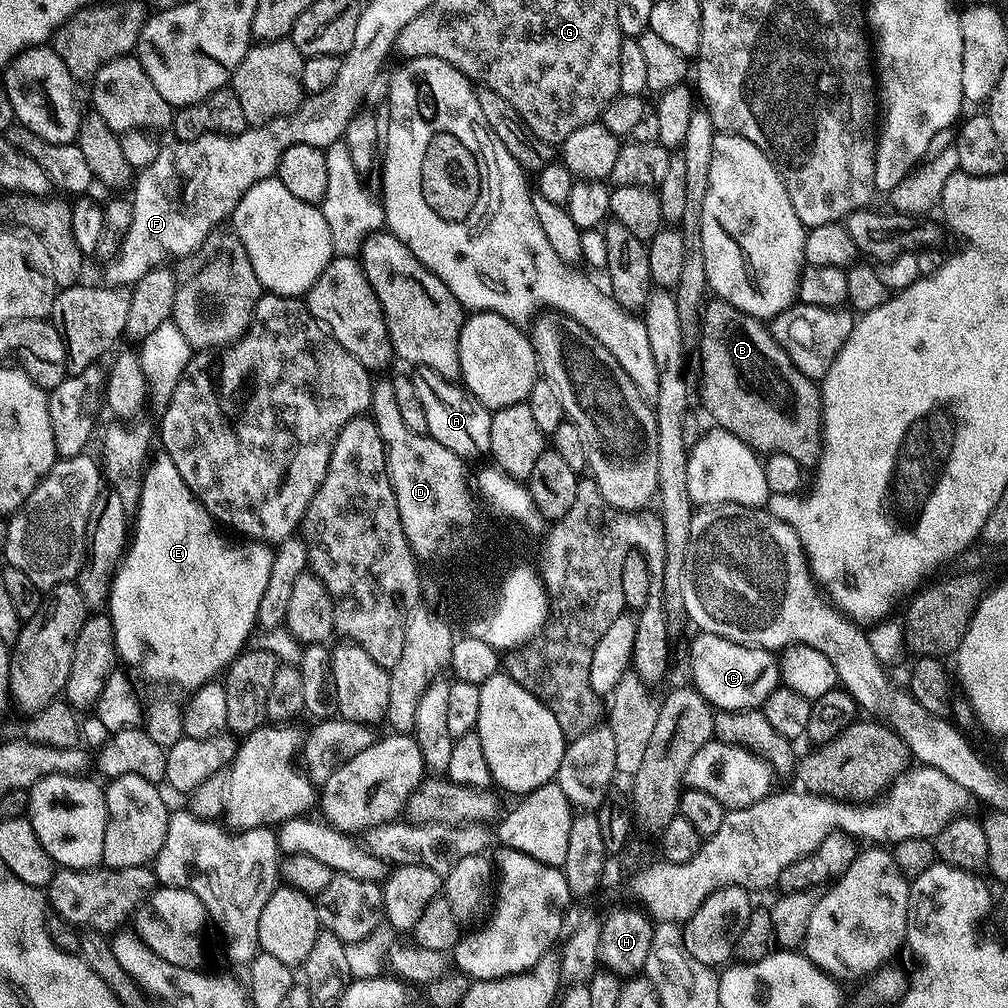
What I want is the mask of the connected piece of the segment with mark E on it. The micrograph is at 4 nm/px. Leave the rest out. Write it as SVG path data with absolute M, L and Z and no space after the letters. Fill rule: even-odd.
M163 450L157 451L145 467L130 539L123 558L116 565L106 605L106 615L112 623L112 643L116 645L121 665L140 668L141 674L152 680L199 690L224 672L220 664L216 664L216 668L208 664L208 644L220 644L220 640L224 640L224 660L232 660L245 651L249 636L258 624L258 604L266 591L274 552L259 542L235 544L223 534L182 480L174 460ZM200 612L208 612L208 640L200 640Z

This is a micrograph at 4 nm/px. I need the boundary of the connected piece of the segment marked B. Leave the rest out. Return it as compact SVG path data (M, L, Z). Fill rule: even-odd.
M712 298L709 304L708 302L709 300L703 305L704 313L700 316L700 400L704 403L709 418L712 419L711 423L715 427L734 434L734 438L738 438L743 444L750 446L757 454L776 453L794 458L794 461L798 462L804 470L810 469L811 464L819 465L821 453L824 450L824 404L820 400L820 388L817 381L802 374L802 370L798 370L798 366L794 366L794 362L790 362L786 350L782 350L782 346L778 346L778 342L772 336L771 327L765 321L757 320L755 316L746 314L719 298Z

